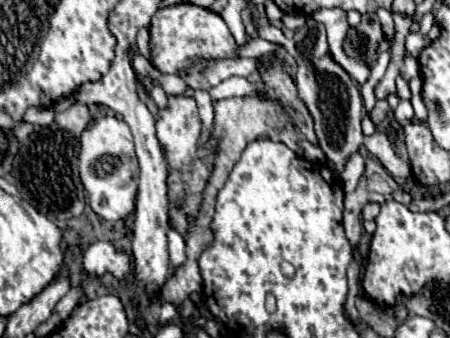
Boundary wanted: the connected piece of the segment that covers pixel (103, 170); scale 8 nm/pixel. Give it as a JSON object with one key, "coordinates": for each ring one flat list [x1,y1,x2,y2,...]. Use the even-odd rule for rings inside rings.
{"coordinates":[[105,116,99,118,93,128,85,130,81,138,83,138,83,148,81,148,83,154,79,154,79,172,83,186,89,194,91,208,109,222,127,218,135,210,137,174,139,174,139,164,135,158,129,126,116,117],[115,192,119,192,125,198,115,198]]}

